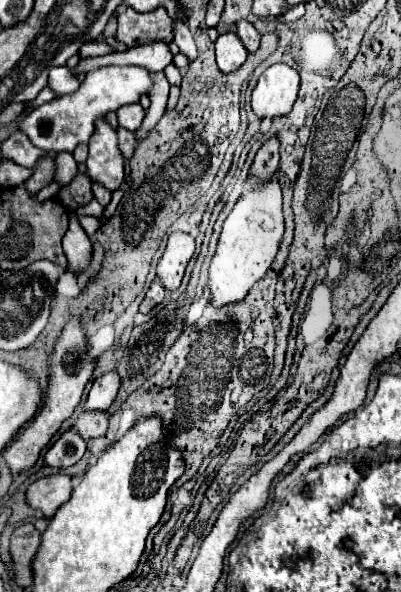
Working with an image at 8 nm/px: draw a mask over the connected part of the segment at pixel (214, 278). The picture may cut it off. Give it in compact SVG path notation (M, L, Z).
M274 177L266 185L252 185L242 199L234 205L232 213L224 221L224 229L218 239L218 247L214 259L208 267L208 291L210 303L214 309L222 309L226 305L244 301L250 287L260 281L268 267L272 265L278 245L284 233L284 217L282 217L282 193L278 179Z

